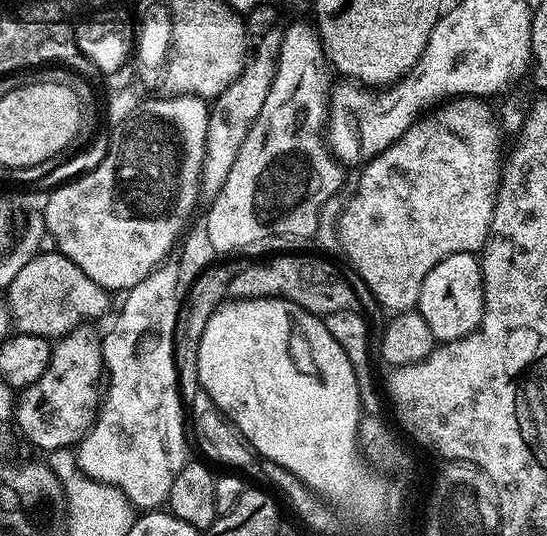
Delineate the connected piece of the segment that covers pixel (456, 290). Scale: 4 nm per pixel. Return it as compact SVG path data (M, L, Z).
M470 252L450 254L442 258L442 262L438 262L438 266L426 274L416 308L422 314L426 326L430 326L433 341L447 342L468 336L479 327L484 313L484 283L479 259Z

